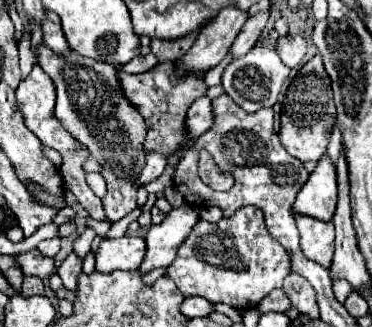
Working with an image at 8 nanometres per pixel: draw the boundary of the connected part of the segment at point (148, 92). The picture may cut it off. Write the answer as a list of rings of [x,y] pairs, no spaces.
[[[165,62],[143,74],[123,74],[121,72],[121,86],[125,88],[125,96],[129,96],[129,102],[139,108],[141,116],[147,120],[147,126],[149,126],[145,152],[155,150],[165,156],[173,154],[179,142],[185,140],[183,124],[185,124],[187,108],[207,90],[203,76],[193,76],[193,80],[177,80],[177,76],[173,76],[173,68],[175,68],[173,62]]]

